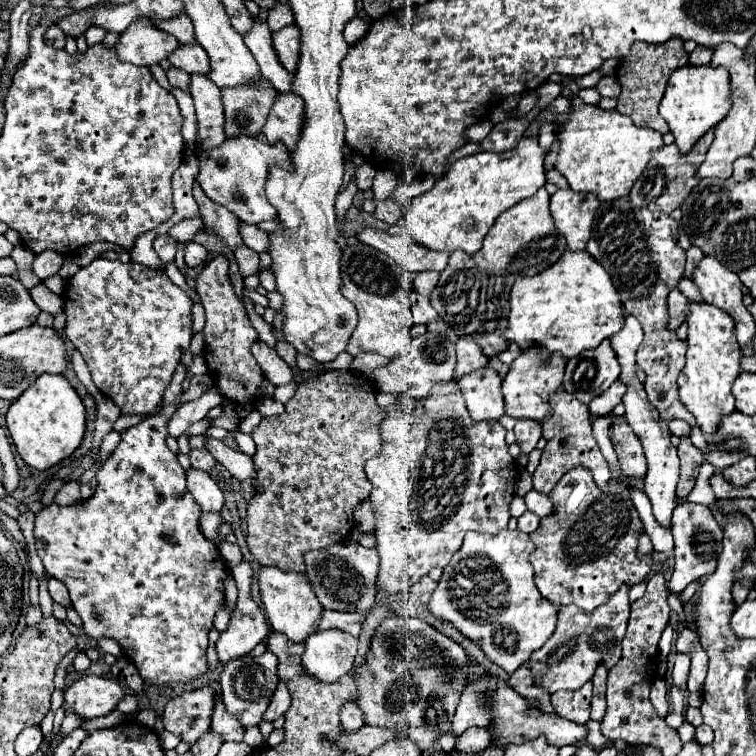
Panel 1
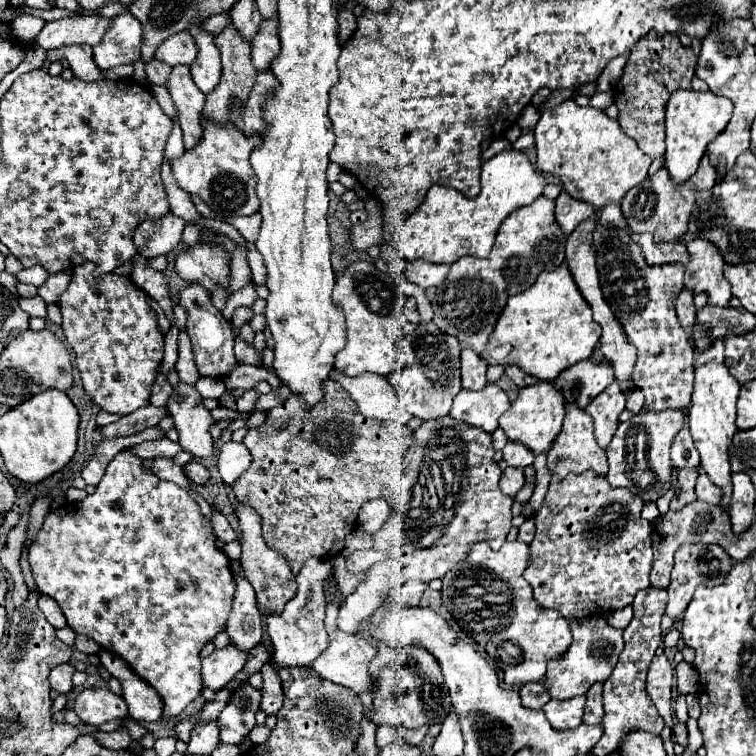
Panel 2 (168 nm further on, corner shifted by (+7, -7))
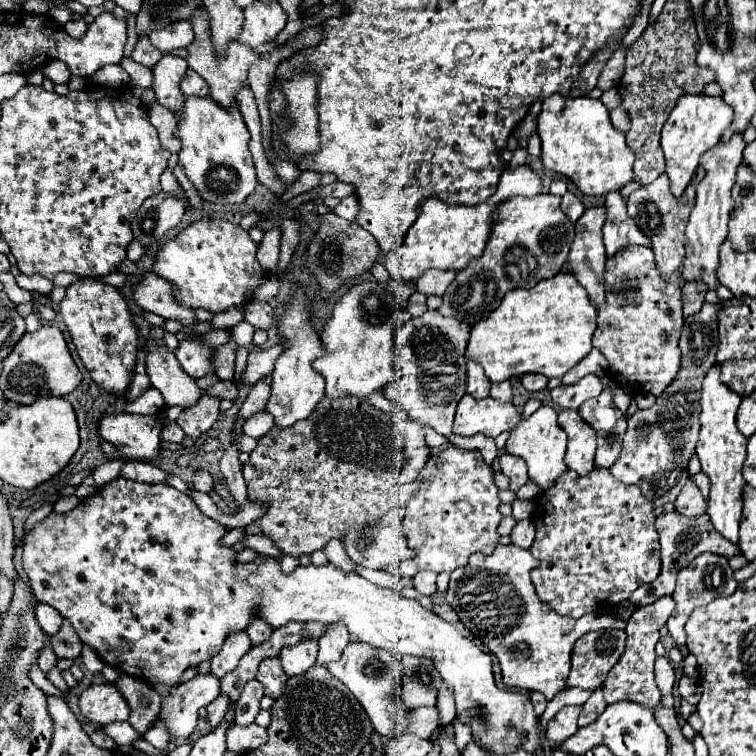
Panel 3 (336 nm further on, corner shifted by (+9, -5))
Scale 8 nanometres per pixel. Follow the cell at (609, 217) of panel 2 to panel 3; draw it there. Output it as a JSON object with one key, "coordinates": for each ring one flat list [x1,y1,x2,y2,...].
{"coordinates":[[617,190,607,194,605,208,607,208,607,220,603,226,603,242,605,242,607,258,615,256,617,252,633,244,651,246,651,240,639,228,633,226,633,218,629,218,625,200]]}

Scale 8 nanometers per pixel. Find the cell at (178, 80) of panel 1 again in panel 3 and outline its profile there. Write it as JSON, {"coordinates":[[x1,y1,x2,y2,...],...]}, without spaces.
{"coordinates":[[139,36,135,48,133,48,133,54,131,58,147,68,153,68,153,64,157,64,157,60,161,60,161,52,157,48,153,48,153,44,149,42,147,36]]}

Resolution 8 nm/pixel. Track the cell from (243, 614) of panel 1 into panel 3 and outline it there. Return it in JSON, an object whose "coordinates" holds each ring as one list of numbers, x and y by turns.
{"coordinates":[[197,674,195,678,177,684,161,698,159,720,165,722,167,732,175,740,185,740,197,728,199,708,207,706,219,696,219,678,213,674]]}

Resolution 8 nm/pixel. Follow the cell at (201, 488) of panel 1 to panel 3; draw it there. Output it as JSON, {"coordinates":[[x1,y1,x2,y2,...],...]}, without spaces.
{"coordinates":[[105,414,99,422,101,436,113,444,125,458,153,460,159,456,159,432,163,428,157,416,143,414]]}

